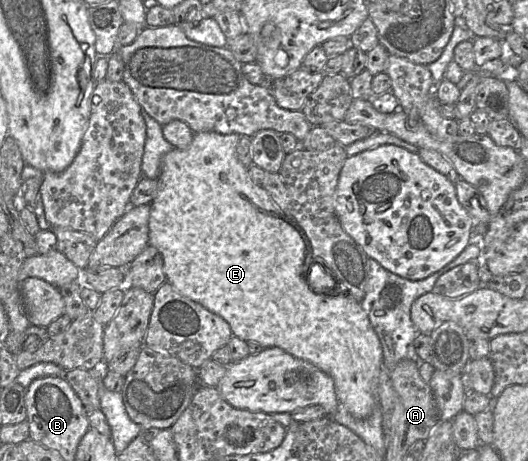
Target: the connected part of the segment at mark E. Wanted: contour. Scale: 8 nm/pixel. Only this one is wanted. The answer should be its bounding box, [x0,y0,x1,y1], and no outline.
[149,132,383,419]

